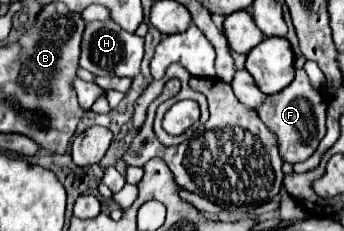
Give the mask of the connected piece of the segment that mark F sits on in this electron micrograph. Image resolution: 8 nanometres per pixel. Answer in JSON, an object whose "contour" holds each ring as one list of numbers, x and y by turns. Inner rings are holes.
{"contour":[[298,69,294,81,286,89,282,89,282,93,270,95,270,101,266,101,262,109,258,109,258,115,264,121,264,125,276,135,278,151,284,161,306,161,316,151,320,139,326,133,326,103,328,101,324,99,324,95,312,89,304,69]]}

